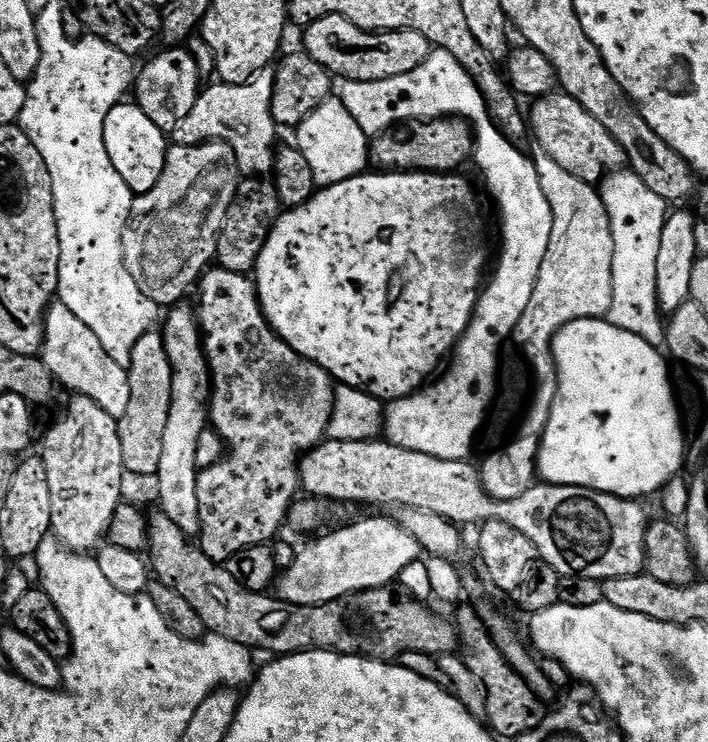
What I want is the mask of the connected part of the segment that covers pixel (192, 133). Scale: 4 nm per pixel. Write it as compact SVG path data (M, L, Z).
M269 66L258 70L258 74L241 84L209 83L194 102L190 114L186 114L186 118L182 118L182 122L178 122L176 129L170 133L171 143L205 144L208 140L223 140L234 150L245 177L267 177L273 171L278 147L278 126L272 117L272 87L275 81L276 69Z

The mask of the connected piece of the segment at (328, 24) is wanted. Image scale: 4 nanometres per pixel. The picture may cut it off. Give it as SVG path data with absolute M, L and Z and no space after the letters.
M344 16L318 18L318 22L307 25L303 32L303 51L340 80L378 82L386 78L398 78L398 74L410 74L410 70L418 70L418 66L422 66L422 62L426 62L428 55L434 51L432 43L414 30L367 32L354 26L354 22Z

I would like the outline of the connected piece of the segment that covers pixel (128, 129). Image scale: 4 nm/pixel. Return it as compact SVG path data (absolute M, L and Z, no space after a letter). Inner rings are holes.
M121 102L110 110L110 114L106 114L104 141L106 154L110 154L110 162L114 162L114 170L122 174L122 182L130 186L133 194L141 196L158 186L158 178L162 178L162 170L166 166L170 140L161 128L146 118L139 104Z

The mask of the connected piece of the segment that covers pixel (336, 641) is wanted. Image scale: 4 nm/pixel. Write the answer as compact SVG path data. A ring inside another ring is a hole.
M153 511L148 516L148 546L150 555L150 572L157 580L161 580L170 590L182 594L194 610L198 610L198 618L202 618L205 629L209 633L230 638L230 642L238 642L253 650L261 648L268 654L291 656L294 652L337 652L343 656L365 656L368 660L385 662L399 661L402 654L417 652L427 656L450 656L457 651L458 637L456 626L451 619L443 620L435 616L425 601L415 600L399 586L387 588L371 588L361 592L351 592L334 602L326 602L318 606L298 606L288 604L268 592L251 592L228 572L224 564L216 564L200 549L189 536L182 534L174 522L164 512Z

